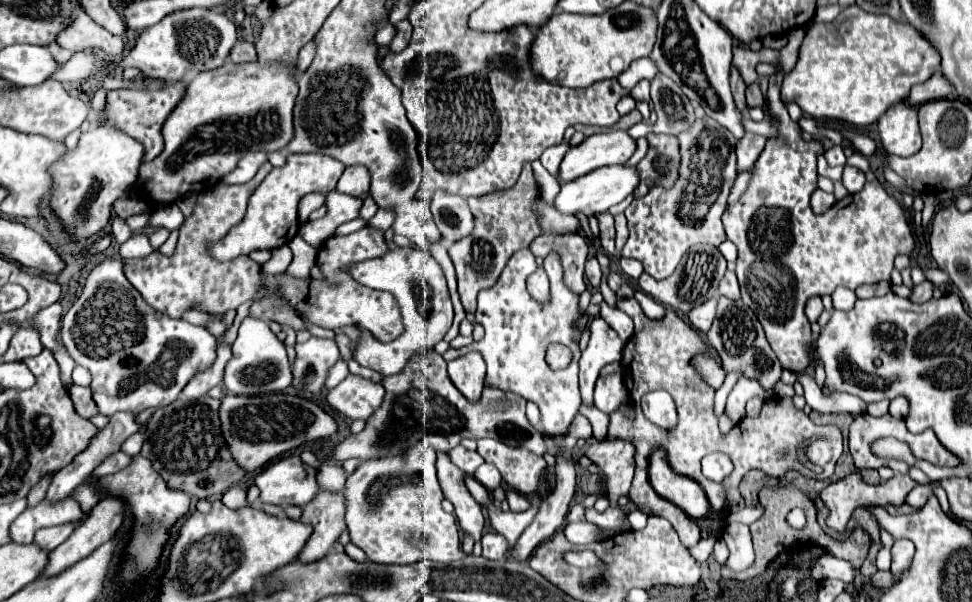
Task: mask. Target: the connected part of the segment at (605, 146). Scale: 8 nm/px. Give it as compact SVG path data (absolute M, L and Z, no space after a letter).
M612 130L606 134L592 134L580 146L566 152L560 164L560 180L576 180L596 168L624 164L636 152L636 142L626 130Z

